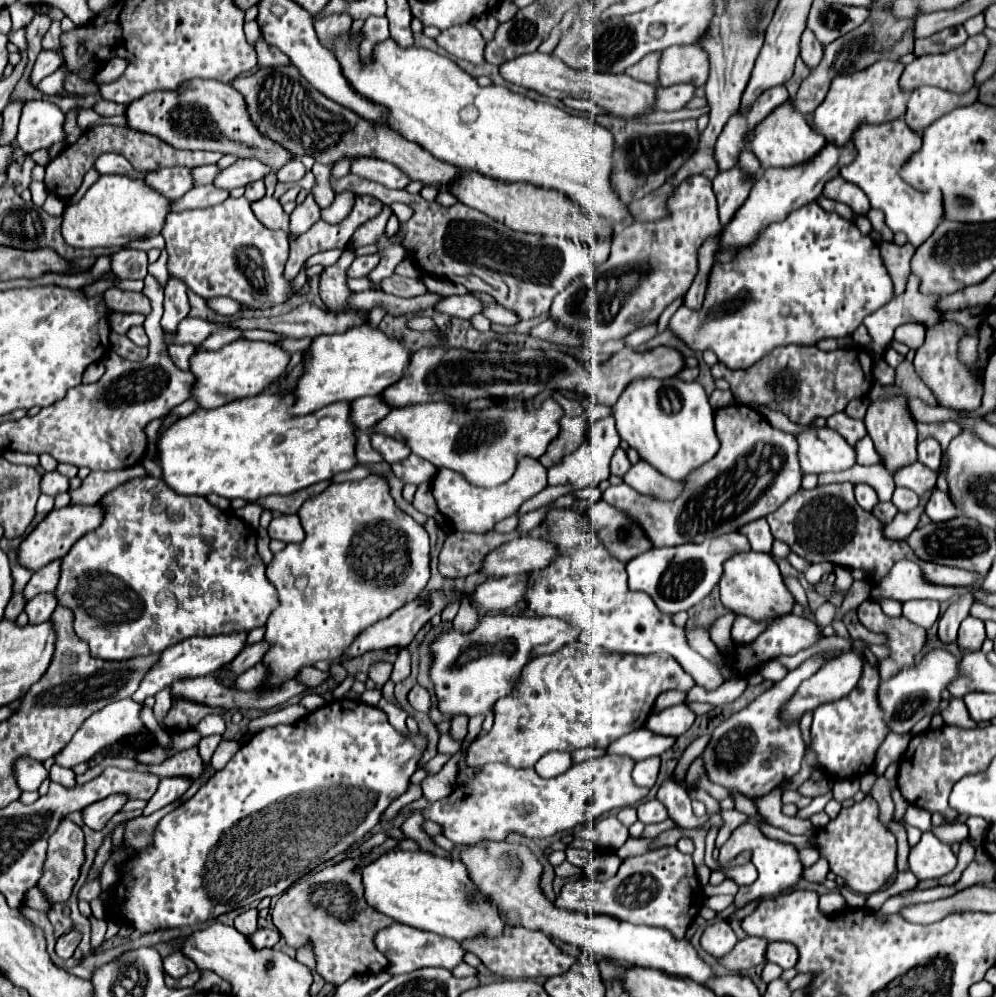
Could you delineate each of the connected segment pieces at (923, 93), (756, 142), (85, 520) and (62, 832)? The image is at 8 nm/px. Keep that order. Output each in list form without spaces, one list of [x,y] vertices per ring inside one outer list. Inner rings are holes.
[[[917,88],[907,102],[907,112],[905,112],[905,122],[911,130],[921,134],[931,122],[935,122],[939,116],[945,112],[951,112],[953,108],[967,106],[977,100],[977,90],[971,88],[969,92],[957,94],[941,88]]]
[[[785,102],[775,112],[771,112],[771,116],[767,116],[761,124],[755,126],[751,150],[755,152],[755,156],[759,156],[763,168],[767,170],[767,168],[777,168],[777,166],[789,168],[789,166],[805,164],[811,158],[815,158],[825,148],[825,144],[827,140],[823,140],[823,136],[811,130],[811,126],[805,122],[805,116],[797,112],[789,102]]]
[[[69,504],[61,510],[51,510],[43,522],[39,522],[35,526],[35,530],[21,542],[19,550],[17,550],[17,564],[21,564],[23,568],[29,568],[33,572],[37,572],[39,568],[43,568],[45,564],[63,558],[69,548],[87,532],[95,530],[103,520],[103,508],[101,506],[81,506],[81,504]]]
[[[63,818],[55,834],[49,838],[43,878],[37,884],[47,892],[51,904],[65,902],[69,898],[85,858],[83,846],[83,830],[75,822]]]

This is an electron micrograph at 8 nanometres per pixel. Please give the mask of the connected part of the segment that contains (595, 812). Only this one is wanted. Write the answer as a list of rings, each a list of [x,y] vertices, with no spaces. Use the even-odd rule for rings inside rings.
[[[601,756],[595,760],[587,760],[581,764],[573,764],[567,772],[555,776],[555,778],[541,778],[533,768],[511,768],[509,764],[485,764],[481,772],[465,786],[457,786],[449,796],[443,800],[437,800],[429,804],[425,798],[419,798],[411,802],[409,810],[423,810],[423,816],[427,820],[433,820],[443,826],[443,834],[461,846],[473,846],[483,840],[503,840],[509,832],[517,832],[529,838],[545,838],[553,836],[555,832],[573,828],[577,824],[589,824],[603,816],[605,812],[613,808],[633,806],[641,802],[647,796],[647,788],[639,788],[631,780],[633,760],[627,760],[627,756]]]

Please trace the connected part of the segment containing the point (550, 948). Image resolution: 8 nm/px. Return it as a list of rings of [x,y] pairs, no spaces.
[[[521,926],[511,928],[511,932],[507,932],[507,936],[499,936],[499,940],[467,940],[467,944],[463,944],[465,950],[473,952],[475,956],[481,958],[481,962],[493,970],[497,976],[503,978],[549,978],[549,976],[559,976],[565,974],[571,964],[575,962],[575,958],[567,956],[565,952],[561,952],[547,934],[539,932],[539,930],[527,930]]]

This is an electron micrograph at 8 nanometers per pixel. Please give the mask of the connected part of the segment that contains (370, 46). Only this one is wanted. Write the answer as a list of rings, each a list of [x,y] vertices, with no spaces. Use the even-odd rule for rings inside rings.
[[[369,16],[361,28],[361,42],[359,42],[359,58],[369,62],[373,58],[373,50],[377,44],[389,38],[389,20],[387,16]]]

